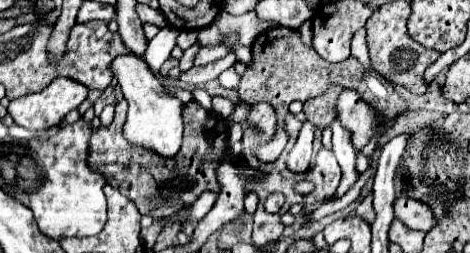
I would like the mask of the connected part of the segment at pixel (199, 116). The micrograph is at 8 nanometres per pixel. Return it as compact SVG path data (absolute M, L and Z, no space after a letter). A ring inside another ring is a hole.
M127 101L115 105L115 119L111 125L101 125L89 139L89 167L99 171L107 183L127 195L141 215L149 215L155 221L175 215L179 209L191 205L201 193L215 191L219 193L217 183L217 165L221 155L227 151L227 127L219 115L213 115L199 107L199 103L189 103L183 107L185 135L183 143L187 149L179 151L173 159L159 157L147 149L131 147L123 135L123 123L126 121Z

